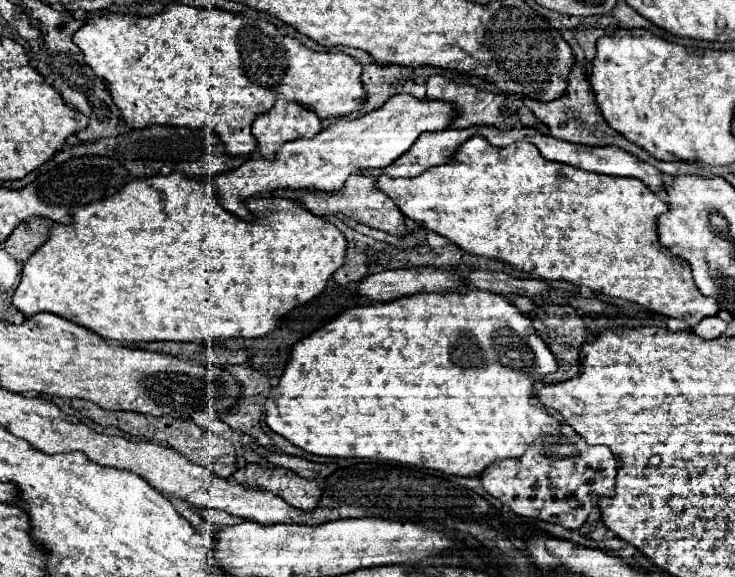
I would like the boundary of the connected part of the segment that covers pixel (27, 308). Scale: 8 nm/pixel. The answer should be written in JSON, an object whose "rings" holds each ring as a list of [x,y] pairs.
{"rings":[[[170,173],[170,175],[154,175],[146,179],[134,179],[126,183],[120,191],[116,191],[112,197],[106,197],[96,203],[88,203],[82,207],[74,207],[72,211],[72,223],[68,225],[52,225],[48,231],[48,239],[44,245],[26,261],[22,269],[22,279],[20,285],[14,293],[12,303],[22,311],[26,317],[32,317],[40,311],[54,313],[58,317],[64,317],[76,325],[82,325],[96,335],[104,339],[116,339],[116,341],[129,345],[139,341],[175,341],[175,342],[197,342],[212,344],[220,339],[232,339],[232,337],[264,337],[270,331],[274,331],[276,323],[280,317],[284,317],[288,311],[292,311],[298,305],[308,303],[314,299],[318,293],[324,291],[328,279],[332,273],[342,267],[344,255],[346,255],[346,239],[344,235],[328,221],[322,217],[312,215],[310,211],[300,204],[289,199],[275,197],[273,195],[254,195],[246,199],[248,205],[254,205],[254,219],[252,221],[242,221],[236,215],[228,213],[220,201],[218,193],[212,185],[210,179],[194,179],[194,177],[184,177],[184,173]]]}

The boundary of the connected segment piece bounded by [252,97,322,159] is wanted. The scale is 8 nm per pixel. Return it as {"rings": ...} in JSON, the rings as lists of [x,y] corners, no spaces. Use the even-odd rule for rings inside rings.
{"rings":[[[280,97],[274,107],[256,117],[252,123],[252,133],[258,141],[258,153],[266,159],[272,159],[276,149],[298,137],[314,137],[322,131],[322,121],[314,111],[290,103]]]}

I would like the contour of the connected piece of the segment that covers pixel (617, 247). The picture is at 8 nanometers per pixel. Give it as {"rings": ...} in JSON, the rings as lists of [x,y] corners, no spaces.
{"rings":[[[470,137],[470,141],[464,141],[458,147],[448,163],[430,167],[410,179],[380,175],[376,187],[384,191],[408,219],[450,239],[466,253],[502,259],[514,269],[534,277],[586,285],[592,291],[638,303],[666,317],[684,319],[690,315],[690,319],[698,323],[700,319],[718,313],[718,303],[700,295],[694,285],[690,265],[670,255],[670,251],[658,243],[656,219],[668,211],[668,205],[658,195],[650,193],[638,179],[594,175],[592,171],[578,171],[564,163],[550,163],[526,141],[498,149],[486,143],[484,137]]]}

